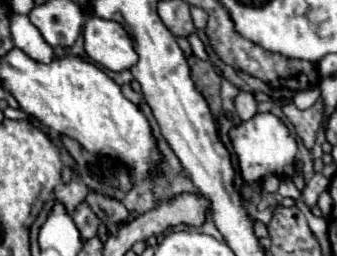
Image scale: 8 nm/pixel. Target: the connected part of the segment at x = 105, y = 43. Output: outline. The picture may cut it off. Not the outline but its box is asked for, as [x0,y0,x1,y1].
[84,16,138,72]

